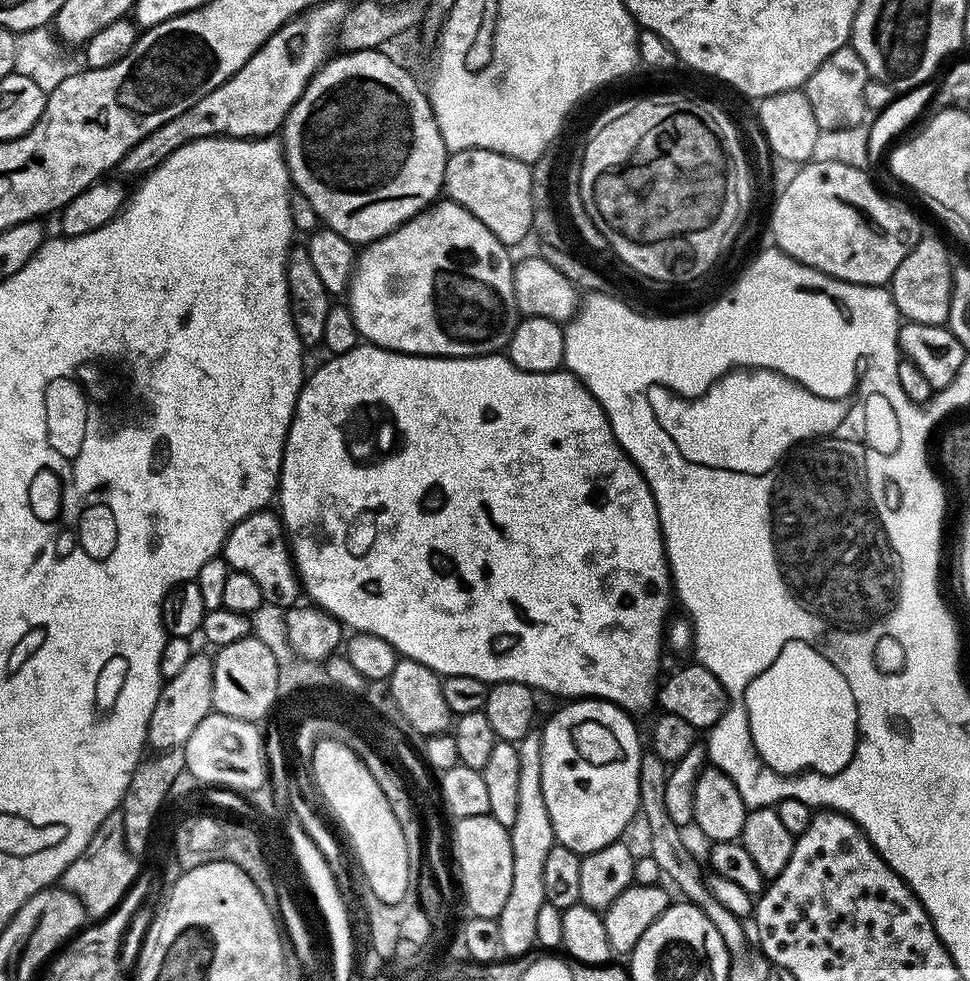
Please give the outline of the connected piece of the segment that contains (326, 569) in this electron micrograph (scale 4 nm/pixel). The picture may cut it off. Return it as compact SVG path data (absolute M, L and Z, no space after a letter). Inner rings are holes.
M360 342L348 353L329 355L328 361L305 379L296 399L296 413L292 416L292 425L288 427L288 437L284 443L284 461L280 467L278 485L278 515L284 521L284 531L288 534L288 543L292 549L292 562L296 565L296 574L300 578L302 592L317 608L326 610L340 621L345 629L353 633L365 632L378 638L386 638L390 646L405 660L422 662L430 670L440 673L441 677L454 674L470 674L470 678L499 682L513 680L522 682L541 693L553 692L564 698L591 698L609 700L629 714L644 712L658 700L658 681L661 679L660 655L666 652L665 627L669 619L668 607L674 604L674 585L672 573L668 571L668 556L664 553L664 535L660 529L658 506L652 497L650 486L638 466L622 450L614 438L614 430L602 410L602 406L590 394L588 387L573 372L557 370L555 372L523 372L508 361L507 355L490 356L409 356L406 352L391 352L388 348L379 348L377 344Z

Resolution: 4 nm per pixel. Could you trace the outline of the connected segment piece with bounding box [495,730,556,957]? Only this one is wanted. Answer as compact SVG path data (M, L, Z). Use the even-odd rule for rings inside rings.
M533 730L516 744L518 750L518 815L510 829L510 846L514 854L514 878L510 881L510 894L506 906L496 917L500 935L500 951L507 956L524 956L537 947L536 925L538 910L542 910L546 898L546 854L556 843L554 826L550 822L550 810L546 810L546 798L542 798L542 746L541 733Z

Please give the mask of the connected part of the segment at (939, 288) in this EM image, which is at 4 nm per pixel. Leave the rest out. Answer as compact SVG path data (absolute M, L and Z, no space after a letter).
M925 235L902 258L898 270L894 270L890 281L892 300L896 309L905 321L914 324L947 325L950 314L950 298L952 297L952 273L954 263L948 257L948 248L940 240Z

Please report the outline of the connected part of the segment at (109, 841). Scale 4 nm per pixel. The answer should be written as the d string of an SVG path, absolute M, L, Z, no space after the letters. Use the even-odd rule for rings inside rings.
M117 810L104 819L102 826L98 826L86 850L82 850L82 854L78 854L78 858L74 858L70 866L66 866L62 877L62 887L80 899L89 917L103 918L119 906L120 901L124 899L137 877L140 876L142 868L136 864L139 864L137 857L133 856L126 846L124 813Z

